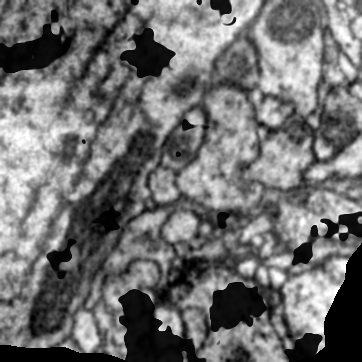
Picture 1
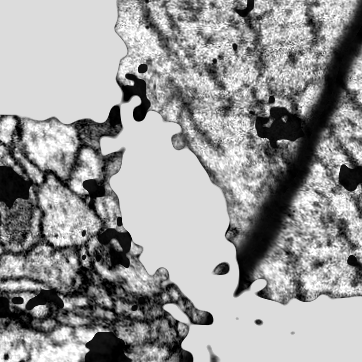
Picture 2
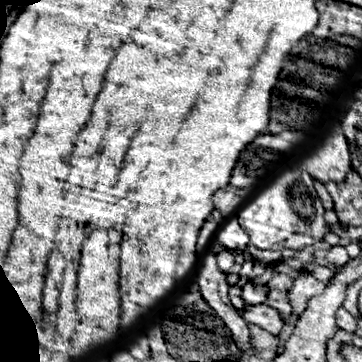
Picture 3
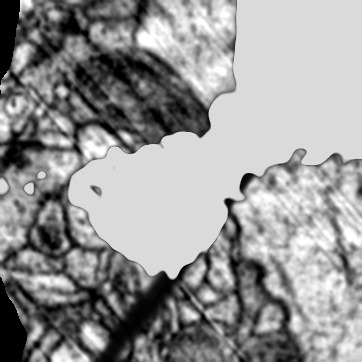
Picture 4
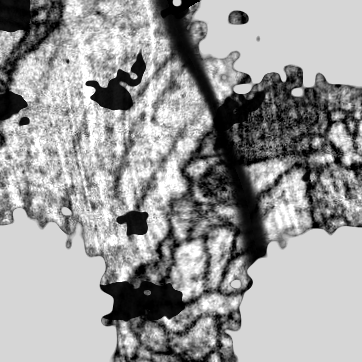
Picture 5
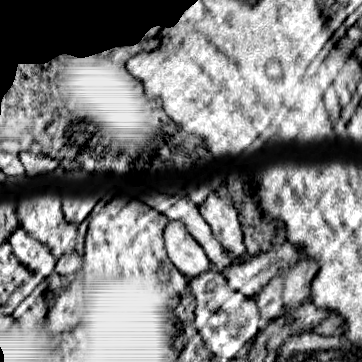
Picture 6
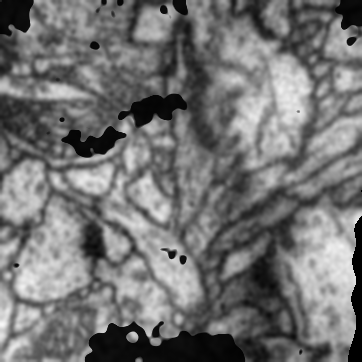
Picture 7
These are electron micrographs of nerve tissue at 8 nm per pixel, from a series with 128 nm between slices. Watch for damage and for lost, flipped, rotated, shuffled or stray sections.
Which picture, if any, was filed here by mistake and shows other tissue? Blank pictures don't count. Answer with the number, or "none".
none

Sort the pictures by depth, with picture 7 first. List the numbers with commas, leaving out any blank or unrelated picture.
7, 6, 5, 4, 3, 2, 1

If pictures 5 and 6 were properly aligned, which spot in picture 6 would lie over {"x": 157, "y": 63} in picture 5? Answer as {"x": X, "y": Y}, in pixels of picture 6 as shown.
{"x": 262, "y": 90}

